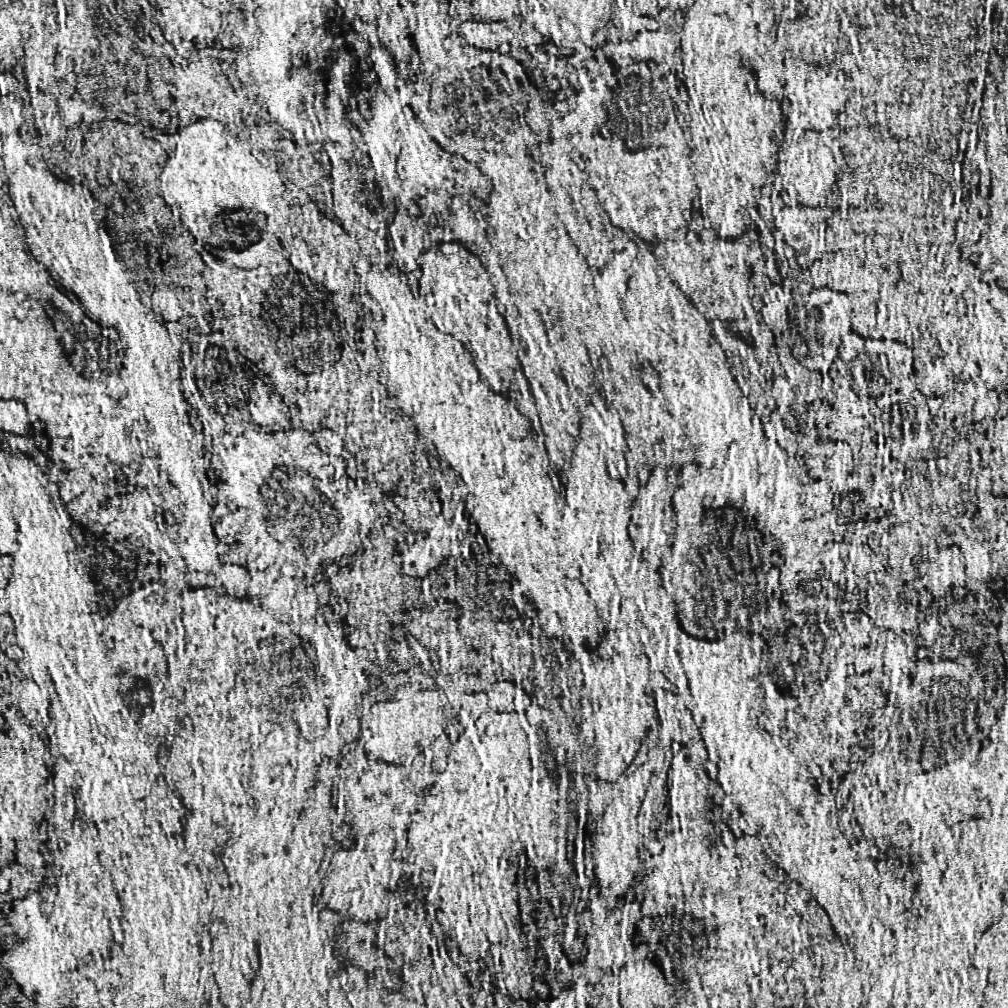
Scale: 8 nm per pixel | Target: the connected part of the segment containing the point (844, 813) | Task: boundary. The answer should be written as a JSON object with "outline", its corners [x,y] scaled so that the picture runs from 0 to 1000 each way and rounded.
{"outline":[[[834,802],[832,808],[830,808],[830,813],[832,813],[832,819],[834,819],[836,827],[840,829],[840,833],[846,839],[856,833],[856,821],[854,821],[854,817],[852,817],[852,813],[846,806],[842,806],[840,802]]]}

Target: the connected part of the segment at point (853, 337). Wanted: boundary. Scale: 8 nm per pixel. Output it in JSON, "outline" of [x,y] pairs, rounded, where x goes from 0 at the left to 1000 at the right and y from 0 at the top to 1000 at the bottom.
{"outline":[[[842,329],[836,337],[834,337],[834,343],[832,343],[832,351],[838,355],[846,355],[846,353],[850,353],[854,347],[856,347],[856,339],[858,339],[858,335],[856,333],[852,333],[852,331],[848,331],[848,329]]]}

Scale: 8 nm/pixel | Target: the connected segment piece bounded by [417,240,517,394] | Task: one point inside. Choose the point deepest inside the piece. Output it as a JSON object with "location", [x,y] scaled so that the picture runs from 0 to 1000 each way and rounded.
{"location":[450,292]}

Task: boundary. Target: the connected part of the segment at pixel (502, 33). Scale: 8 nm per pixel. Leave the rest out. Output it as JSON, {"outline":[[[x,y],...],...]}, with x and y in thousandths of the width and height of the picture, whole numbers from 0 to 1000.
{"outline":[[[461,20],[455,24],[453,34],[463,40],[463,44],[477,50],[493,50],[497,44],[509,44],[511,36],[501,22],[469,22]]]}

